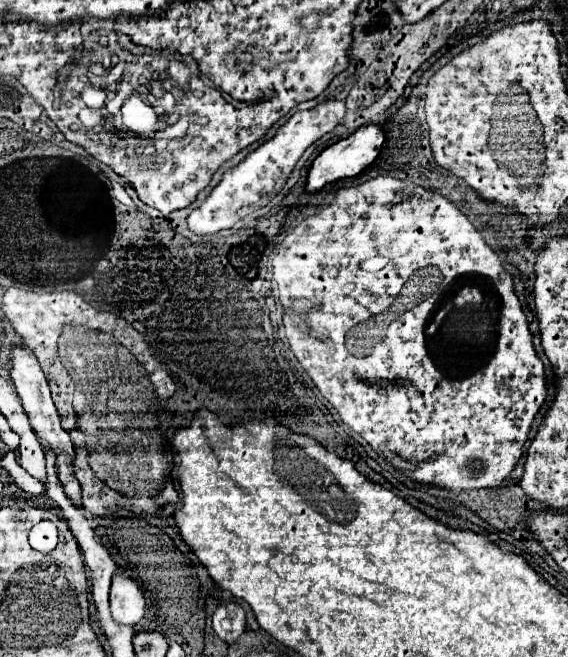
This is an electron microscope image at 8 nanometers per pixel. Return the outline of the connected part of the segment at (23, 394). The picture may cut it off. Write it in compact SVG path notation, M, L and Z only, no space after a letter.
M14 348L12 354L12 370L10 370L10 378L16 386L16 392L22 400L22 406L24 406L24 412L28 414L30 418L30 426L34 428L36 436L42 440L42 442L48 442L50 444L50 450L54 452L56 456L56 472L58 472L58 480L62 482L64 486L64 492L66 496L70 498L70 502L74 506L80 506L80 484L78 484L78 478L74 476L74 466L72 466L72 454L74 454L74 446L72 446L72 440L68 436L68 432L60 426L60 414L50 398L50 386L48 386L48 380L40 368L40 364L36 362L36 356L32 354L32 350L28 348Z

